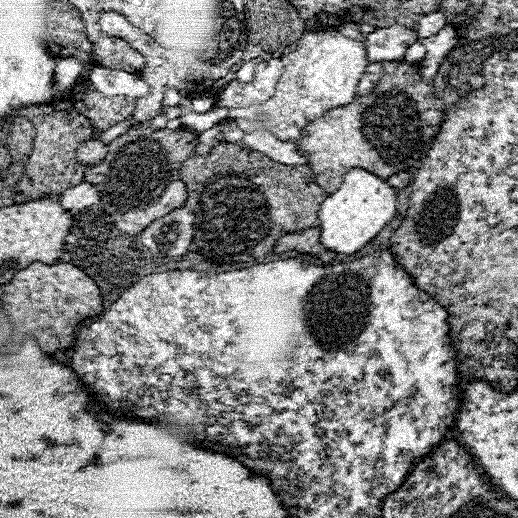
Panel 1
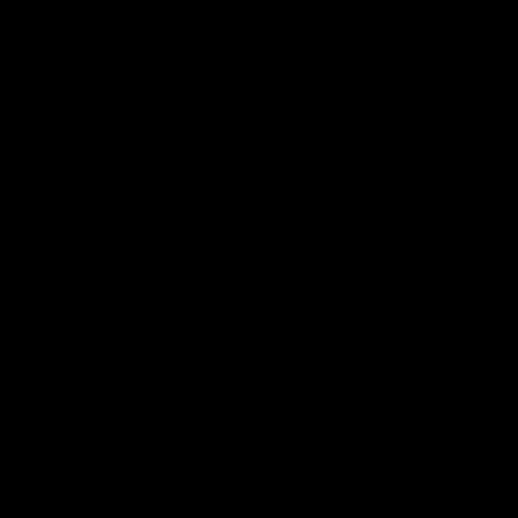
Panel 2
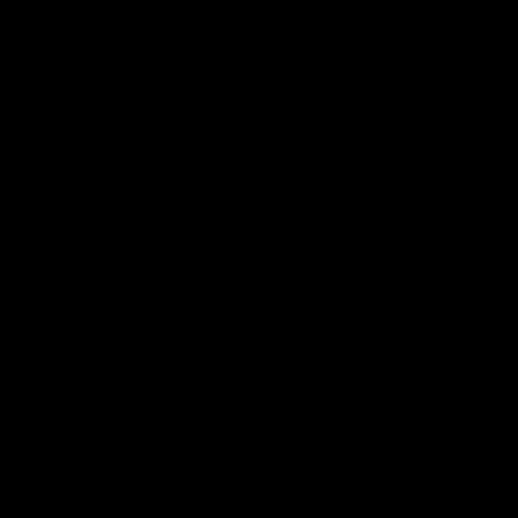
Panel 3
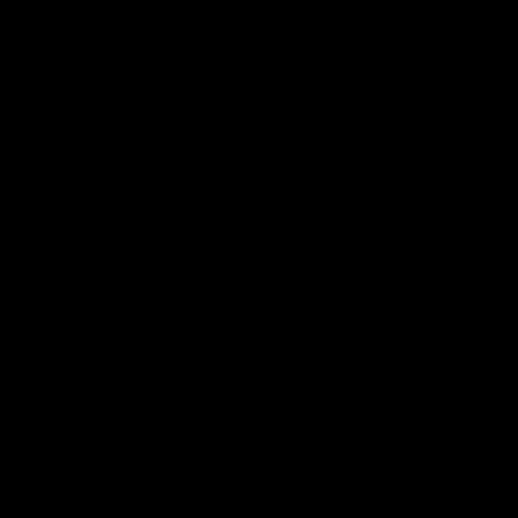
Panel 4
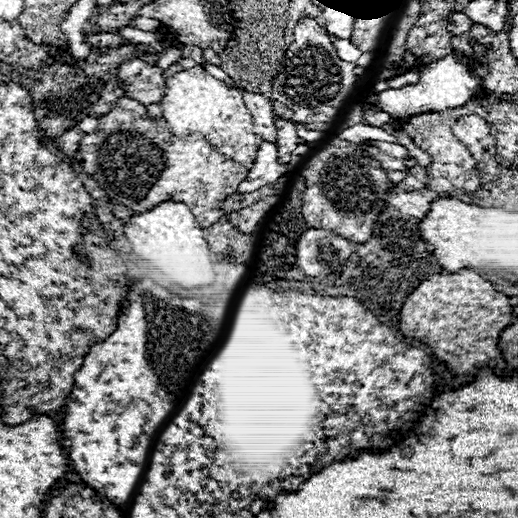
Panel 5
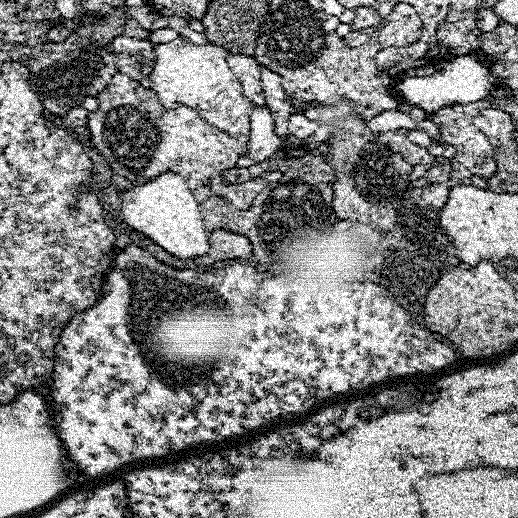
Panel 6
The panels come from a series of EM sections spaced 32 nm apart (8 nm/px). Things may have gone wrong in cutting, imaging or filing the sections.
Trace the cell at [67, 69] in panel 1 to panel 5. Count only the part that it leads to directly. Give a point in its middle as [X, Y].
[408, 78]

